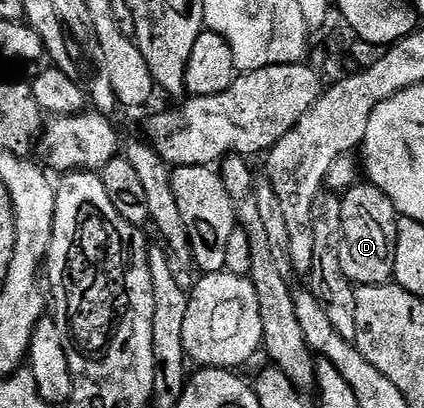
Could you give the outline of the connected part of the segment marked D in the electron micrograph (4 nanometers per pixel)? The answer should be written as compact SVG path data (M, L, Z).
M355 184L341 195L344 240L340 244L340 268L355 287L384 286L394 277L398 219L392 200L369 184Z

